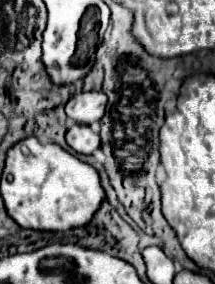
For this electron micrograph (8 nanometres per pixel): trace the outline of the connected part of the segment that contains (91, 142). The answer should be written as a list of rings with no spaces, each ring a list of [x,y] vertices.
[[[74,124],[68,130],[68,134],[66,134],[66,142],[78,154],[92,154],[94,150],[100,148],[100,136],[96,132],[92,132],[90,126],[78,126],[78,124]]]

